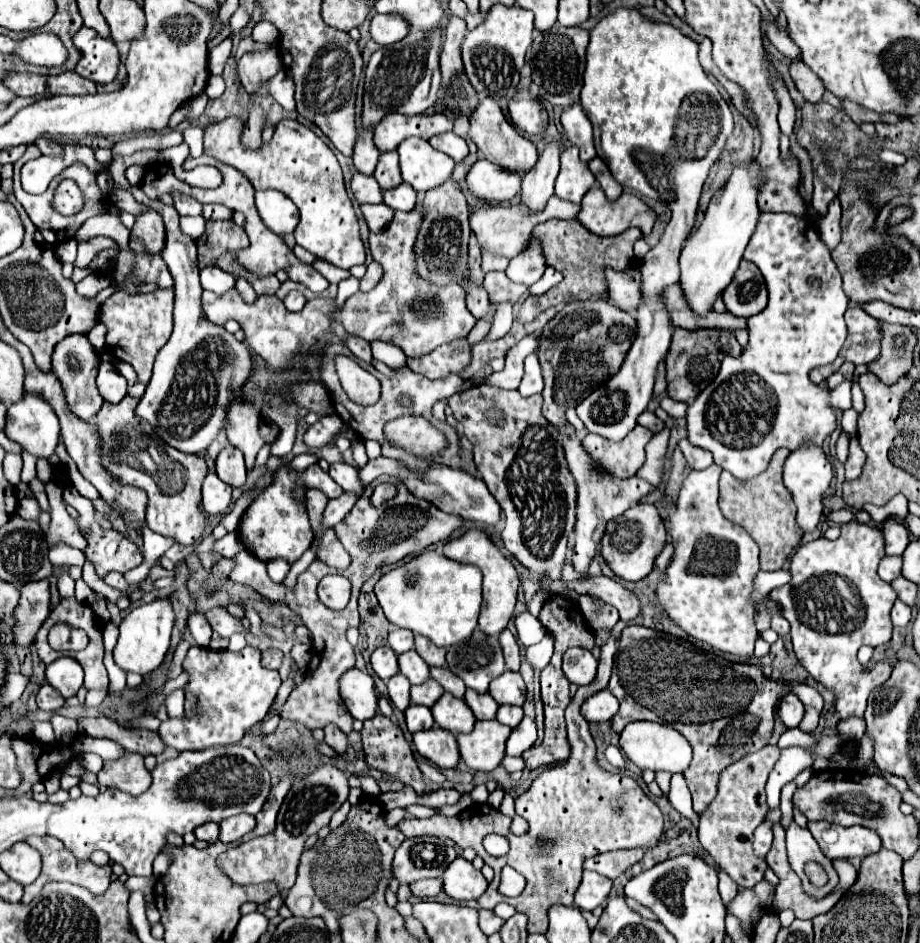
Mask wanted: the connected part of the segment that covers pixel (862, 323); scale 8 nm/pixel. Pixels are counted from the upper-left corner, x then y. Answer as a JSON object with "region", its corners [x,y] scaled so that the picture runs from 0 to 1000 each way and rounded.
{"region":[[[923,323],[921,332],[918,332],[918,340],[921,340],[921,347],[923,347],[923,355],[921,355],[916,370],[912,372],[912,379],[903,387],[884,391],[879,396],[884,406],[897,404],[918,383],[925,383],[929,387],[947,385],[958,374],[958,345],[955,345],[953,338],[942,334],[938,330],[938,326]]]}

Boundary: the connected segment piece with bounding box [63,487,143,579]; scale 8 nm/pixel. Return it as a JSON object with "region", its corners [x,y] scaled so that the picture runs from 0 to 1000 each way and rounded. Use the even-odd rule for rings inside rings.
{"region":[[[72,516],[68,522],[68,528],[82,528],[82,540],[86,545],[84,548],[84,559],[88,561],[90,569],[95,572],[92,591],[95,591],[95,595],[101,597],[101,601],[103,601],[108,614],[114,614],[114,610],[121,608],[121,606],[138,608],[138,606],[142,606],[142,603],[147,603],[147,601],[153,599],[155,589],[153,589],[151,580],[149,580],[145,574],[140,574],[140,572],[138,572],[136,567],[132,567],[129,563],[123,563],[123,561],[121,561],[121,563],[114,563],[114,561],[110,561],[110,559],[103,555],[103,550],[101,550],[101,533],[99,533],[97,529],[88,526],[80,516]]]}

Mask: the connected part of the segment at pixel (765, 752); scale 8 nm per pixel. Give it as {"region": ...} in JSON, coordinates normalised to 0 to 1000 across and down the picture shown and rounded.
{"region":[[[832,790],[827,796],[810,801],[795,809],[782,826],[782,841],[771,856],[760,864],[760,892],[764,900],[777,911],[777,915],[790,924],[790,928],[808,943],[821,941],[834,922],[832,911],[818,907],[818,881],[832,871],[836,854],[832,849],[832,830],[840,818],[849,794]]]}

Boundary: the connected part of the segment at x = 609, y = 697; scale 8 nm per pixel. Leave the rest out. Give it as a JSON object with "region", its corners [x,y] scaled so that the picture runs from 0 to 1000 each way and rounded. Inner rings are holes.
{"region":[[[660,731],[642,737],[634,750],[632,750],[632,758],[638,762],[638,765],[645,765],[645,767],[655,767],[655,765],[664,765],[666,758],[671,756],[673,752],[673,743],[668,741],[666,735],[662,735]]]}

